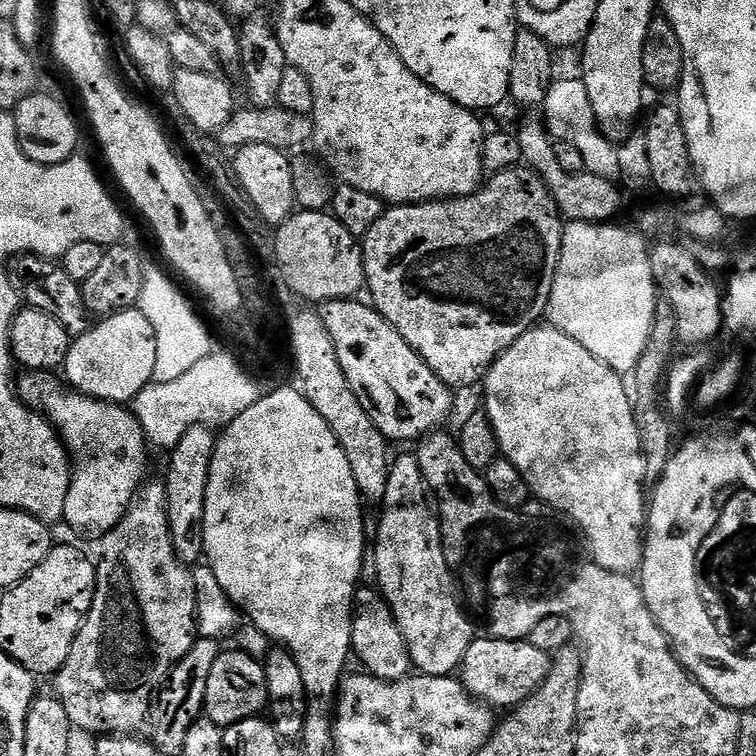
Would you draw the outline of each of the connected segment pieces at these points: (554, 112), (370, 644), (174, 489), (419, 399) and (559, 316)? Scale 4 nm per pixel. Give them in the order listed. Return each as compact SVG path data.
M553 79L547 98L542 105L542 119L549 136L556 142L570 142L582 153L585 169L594 176L607 180L619 181L622 169L618 166L618 147L613 141L607 140L600 133L594 118L594 106L590 106L590 94L586 94L583 79L560 80Z
M361 587L357 591L352 609L352 650L355 659L360 659L368 667L365 668L367 675L386 682L407 680L413 667L406 638L394 618L392 607L384 601L383 595L375 587L372 588Z
M198 426L182 435L182 440L170 450L168 460L168 525L172 545L183 564L196 566L204 554L204 511L206 482L210 478L210 462L214 458L217 433L211 427Z
M359 299L329 300L327 304L319 305L320 320L326 326L330 338L334 342L334 350L338 354L338 362L346 374L346 382L350 382L350 390L364 404L366 414L378 426L378 430L390 442L396 440L419 441L428 433L435 432L448 420L452 412L453 389L441 382L430 370L430 366L413 348L408 345L406 338L386 322L371 303L359 304Z
M574 220L565 223L562 254L554 286L550 290L546 313L547 323L551 327L574 338L578 346L586 346L586 350L590 350L594 358L621 374L631 374L638 366L638 358L642 358L650 342L658 303L658 285L648 257L650 244L649 241L643 240L645 237L635 227L633 228L623 228L620 222L588 224Z

